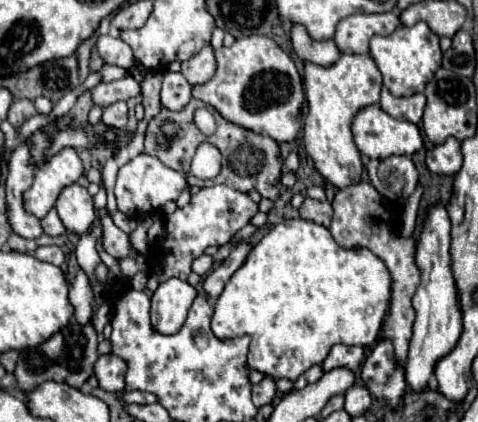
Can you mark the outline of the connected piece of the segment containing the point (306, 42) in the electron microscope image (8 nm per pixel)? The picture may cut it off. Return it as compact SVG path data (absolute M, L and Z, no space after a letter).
M294 23L290 29L290 39L294 45L296 55L302 61L310 61L310 63L318 63L328 67L330 63L334 63L334 59L338 59L340 51L336 47L336 43L332 39L324 39L324 41L314 41L306 27L300 23Z

